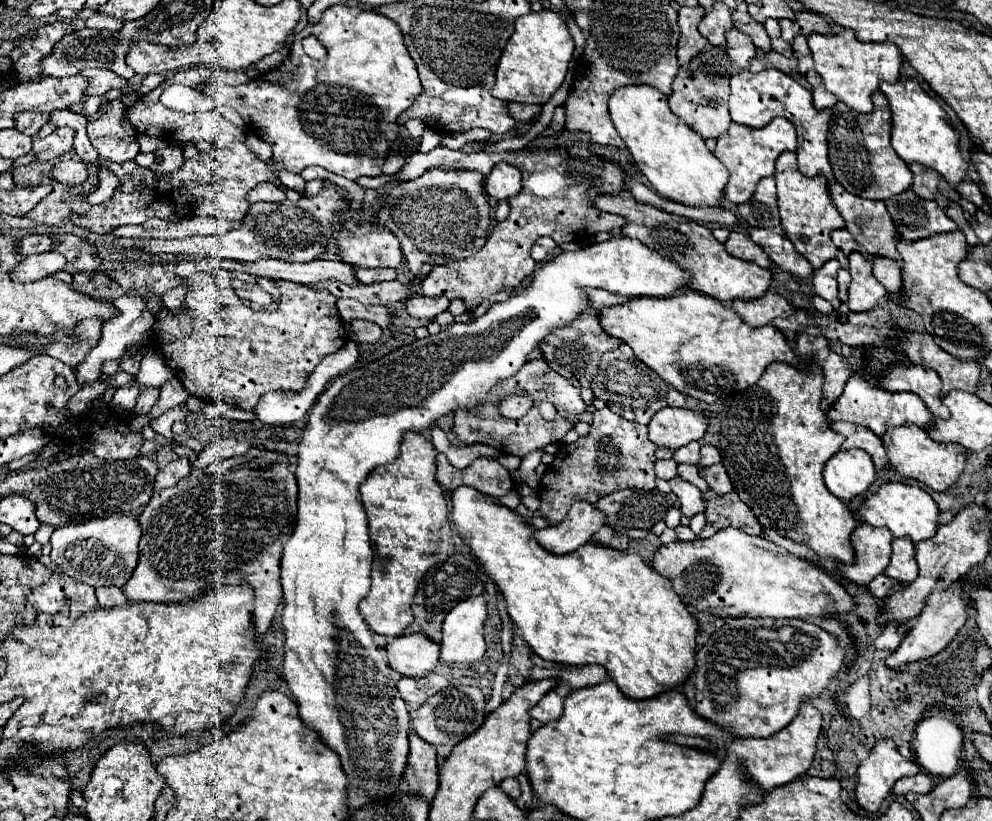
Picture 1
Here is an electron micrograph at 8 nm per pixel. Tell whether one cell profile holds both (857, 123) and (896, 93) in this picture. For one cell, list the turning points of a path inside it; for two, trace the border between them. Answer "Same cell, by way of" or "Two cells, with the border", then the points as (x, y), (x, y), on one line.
Two cells, with the border (880, 91), (887, 97), (891, 111), (891, 146), (899, 155), (899, 158), (909, 165)

